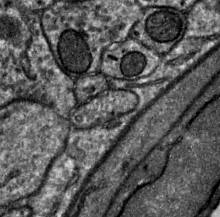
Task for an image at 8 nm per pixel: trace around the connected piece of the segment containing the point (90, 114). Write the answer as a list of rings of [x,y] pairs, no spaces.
[[[110,88],[87,102],[78,104],[68,120],[71,127],[91,128],[133,110],[137,103],[138,97],[135,93]]]

